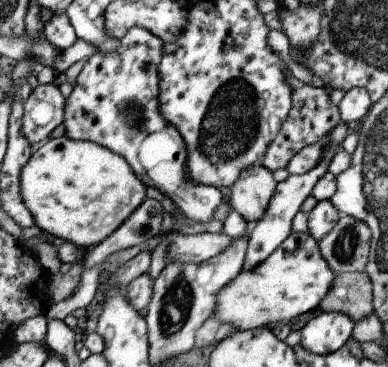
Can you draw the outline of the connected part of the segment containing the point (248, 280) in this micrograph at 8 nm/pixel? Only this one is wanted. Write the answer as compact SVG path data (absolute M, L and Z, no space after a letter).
M292 232L255 270L241 270L218 292L213 317L220 324L229 323L242 331L288 322L304 312L316 310L332 282L334 272L320 254L319 241L314 240L310 233Z

